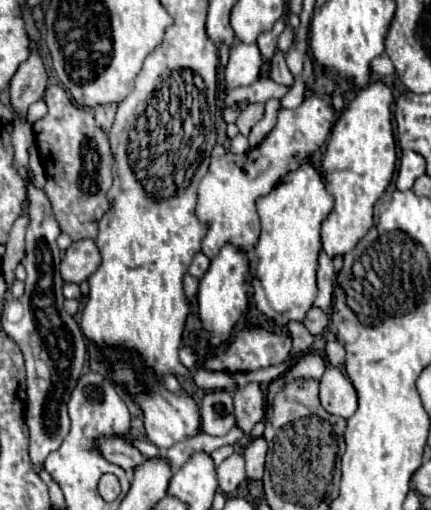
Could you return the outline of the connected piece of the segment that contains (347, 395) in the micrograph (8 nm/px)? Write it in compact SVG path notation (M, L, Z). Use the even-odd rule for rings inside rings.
M327 366L321 378L321 404L329 414L349 418L357 410L357 392L347 376L335 366Z

